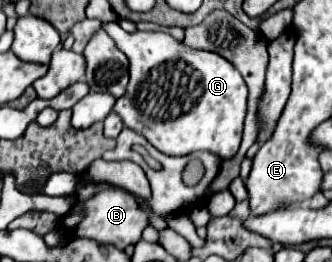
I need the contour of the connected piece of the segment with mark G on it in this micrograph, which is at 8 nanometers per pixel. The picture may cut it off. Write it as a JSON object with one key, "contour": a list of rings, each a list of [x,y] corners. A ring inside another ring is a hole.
{"contour":[[[106,22],[104,28],[130,62],[130,84],[126,88],[126,94],[114,104],[114,112],[120,114],[124,126],[142,134],[156,150],[168,156],[186,156],[200,150],[218,154],[220,158],[232,158],[236,154],[242,140],[248,88],[240,72],[226,58],[208,50],[192,50],[166,32],[130,34],[116,22]]]}

